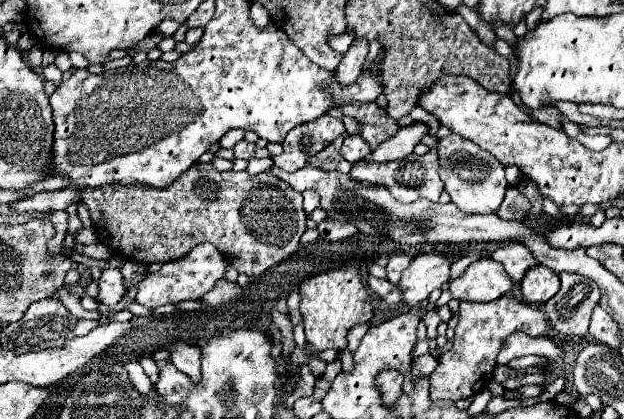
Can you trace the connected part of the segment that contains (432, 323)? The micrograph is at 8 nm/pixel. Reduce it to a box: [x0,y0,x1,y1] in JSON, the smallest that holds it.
[424,310,440,340]

